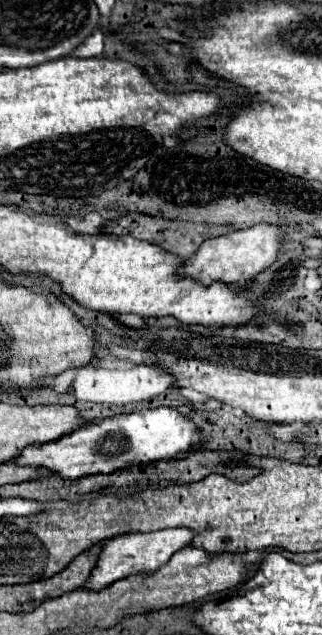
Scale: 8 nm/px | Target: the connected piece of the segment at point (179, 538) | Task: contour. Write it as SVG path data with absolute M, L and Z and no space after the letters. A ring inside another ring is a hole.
M165 529L165 531L133 533L133 535L121 535L121 537L107 539L101 545L101 553L97 555L97 563L93 567L93 573L81 585L81 589L89 589L89 591L97 591L99 589L101 591L107 585L113 585L115 581L125 579L129 575L153 573L155 569L165 565L165 561L169 561L169 557L173 553L177 553L183 547L187 547L191 543L191 539L193 539L193 533L189 529Z

